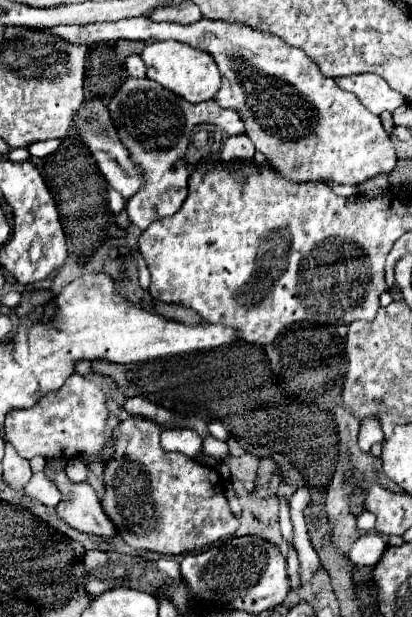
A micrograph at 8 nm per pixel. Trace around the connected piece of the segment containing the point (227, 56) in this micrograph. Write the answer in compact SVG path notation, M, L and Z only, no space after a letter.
M144 16L124 18L118 22L98 22L86 26L56 26L52 32L72 44L92 46L96 42L110 40L178 40L190 44L194 48L206 50L214 56L218 70L222 74L222 86L214 100L222 108L236 110L246 126L246 134L256 146L258 152L266 156L270 166L278 170L290 182L334 182L340 186L358 186L360 182L374 178L378 174L390 174L396 166L396 150L392 144L392 136L382 128L380 118L368 112L360 100L346 90L336 88L332 78L326 78L316 64L298 48L288 46L280 38L272 34L256 32L242 24L228 24L222 20L200 18L196 24L182 26L170 22L152 22Z

